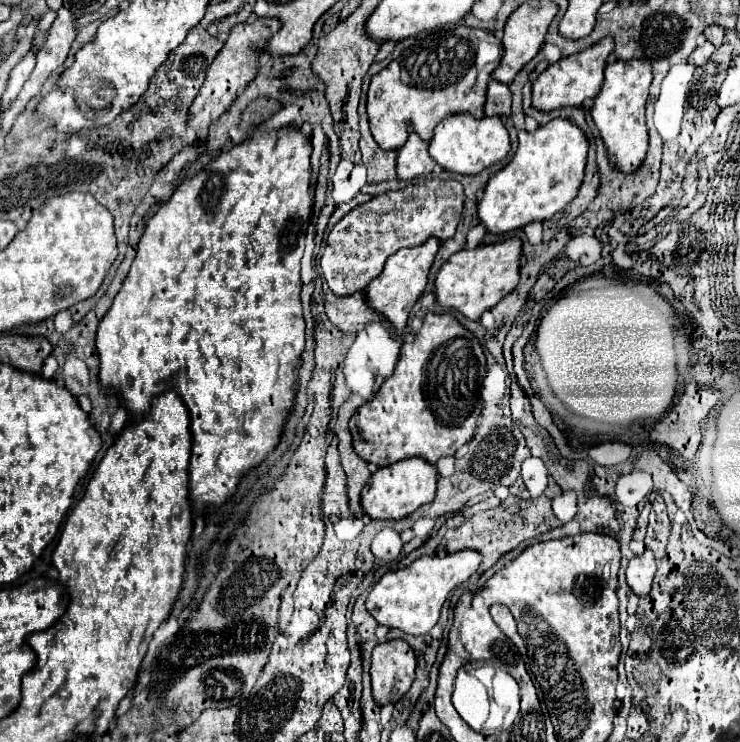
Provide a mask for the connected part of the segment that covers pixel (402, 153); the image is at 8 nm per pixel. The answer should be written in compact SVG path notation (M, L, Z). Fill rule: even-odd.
M411 133L407 143L397 151L397 175L403 181L411 181L415 177L427 175L433 171L435 161L429 157L427 141L423 141L417 133Z

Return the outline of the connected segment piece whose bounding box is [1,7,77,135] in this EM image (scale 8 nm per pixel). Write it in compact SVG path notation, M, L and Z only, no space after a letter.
M61 7L57 11L57 19L51 25L51 33L49 33L45 45L37 53L37 65L35 65L31 77L23 85L23 89L21 89L17 101L13 103L13 107L1 115L3 135L9 133L15 117L25 109L27 101L39 93L39 89L47 81L47 77L57 67L61 67L65 63L67 53L71 49L71 43L75 41L75 35L77 35L77 17L69 9Z

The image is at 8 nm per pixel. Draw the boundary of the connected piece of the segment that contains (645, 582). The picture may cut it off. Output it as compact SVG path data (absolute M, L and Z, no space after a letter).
M645 549L643 555L635 557L627 565L627 585L637 597L647 597L651 593L653 577L657 571L657 563L653 559L653 553Z

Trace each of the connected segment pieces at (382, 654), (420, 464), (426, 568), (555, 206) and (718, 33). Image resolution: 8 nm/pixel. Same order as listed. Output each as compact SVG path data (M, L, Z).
M403 639L379 643L373 649L371 683L373 697L379 705L397 703L415 679L417 657Z
M411 457L407 461L397 461L395 465L387 465L377 469L361 493L361 505L371 519L403 519L417 511L421 505L427 505L435 499L437 491L437 467L423 457Z
M461 549L445 557L419 557L409 567L385 573L379 583L369 593L365 605L379 625L395 627L411 635L427 635L439 621L441 607L453 587L465 583L481 565L479 553L475 549Z
M555 119L549 121L537 131L519 131L519 149L515 157L497 173L493 173L487 181L485 195L479 201L479 219L487 225L489 233L505 233L511 229L521 229L531 221L545 221L565 209L565 205L575 199L575 193L579 193L579 185L583 183L583 173L587 165L587 153L589 153L589 141L585 133L567 119Z
M713 25L713 27L709 27L707 31L705 31L705 39L709 41L709 43L713 43L715 47L721 47L723 45L723 29L721 27L717 27L717 25Z

